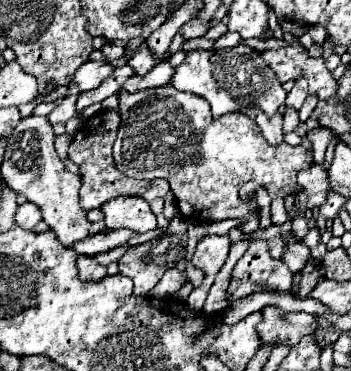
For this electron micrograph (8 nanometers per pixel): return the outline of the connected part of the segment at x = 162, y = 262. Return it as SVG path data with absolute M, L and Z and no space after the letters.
M178 214L170 220L170 226L166 228L166 232L156 236L152 242L128 248L128 252L122 256L122 274L132 278L136 296L148 296L148 292L160 282L164 272L174 268L182 258L186 258L186 242L188 242L186 220L180 218L180 214Z

